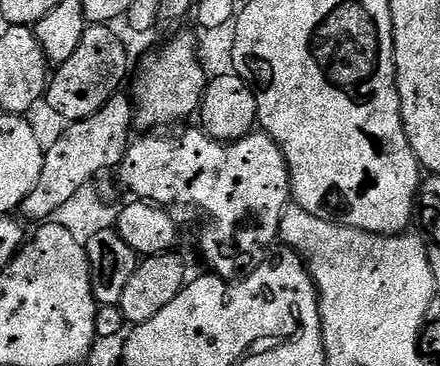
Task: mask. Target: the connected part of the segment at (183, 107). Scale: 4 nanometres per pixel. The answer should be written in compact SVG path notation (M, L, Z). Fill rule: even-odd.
M176 35L165 47L160 47L144 63L136 84L130 90L134 100L134 119L144 129L164 129L167 123L176 123L187 115L195 116L204 97L206 72L201 63L201 48L195 35Z

